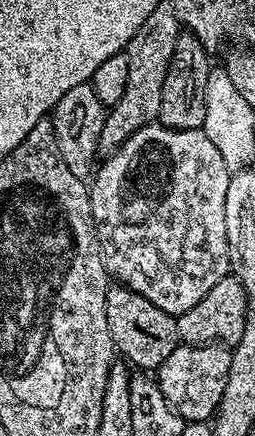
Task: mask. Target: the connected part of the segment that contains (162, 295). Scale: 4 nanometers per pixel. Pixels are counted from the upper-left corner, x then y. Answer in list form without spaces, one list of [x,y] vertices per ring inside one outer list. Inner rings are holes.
[[[152,124],[133,132],[125,144],[121,144],[118,150],[108,153],[107,158],[102,159],[101,165],[94,171],[89,182],[91,192],[91,211],[95,221],[95,236],[99,239],[99,254],[107,266],[107,273],[116,283],[128,286],[133,292],[145,296],[157,308],[176,316],[189,312],[197,300],[202,300],[217,284],[217,280],[228,277],[231,274],[229,264],[229,244],[225,240],[225,191],[229,188],[229,180],[232,171],[228,170],[221,152],[217,152],[217,144],[209,140],[209,136],[201,128],[198,130],[170,130],[162,124]]]

